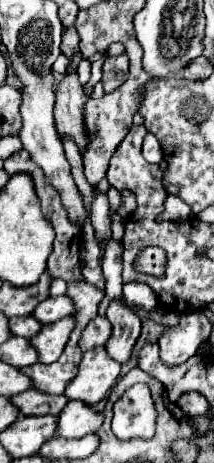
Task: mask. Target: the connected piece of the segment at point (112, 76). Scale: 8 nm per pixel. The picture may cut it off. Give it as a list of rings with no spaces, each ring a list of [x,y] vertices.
[[[127,54],[115,56],[115,58],[107,58],[103,64],[103,88],[105,92],[113,92],[115,88],[119,88],[129,76],[129,58]]]

